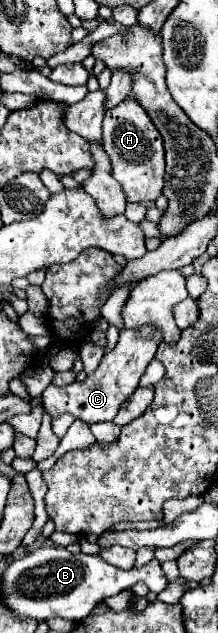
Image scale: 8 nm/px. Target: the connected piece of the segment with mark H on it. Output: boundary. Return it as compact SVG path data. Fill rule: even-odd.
M128 99L116 109L108 111L104 117L104 151L112 161L112 175L122 185L128 203L148 203L156 201L162 195L164 187L164 147L162 137L152 125L148 113L134 101Z

